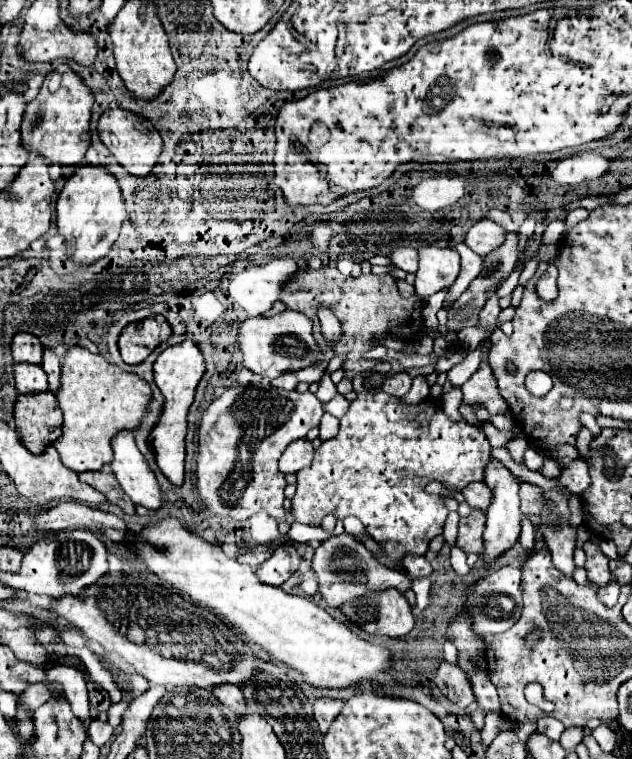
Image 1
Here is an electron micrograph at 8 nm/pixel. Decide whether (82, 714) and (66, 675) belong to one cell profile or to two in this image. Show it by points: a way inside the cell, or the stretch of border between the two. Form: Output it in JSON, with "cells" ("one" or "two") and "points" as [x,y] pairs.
{"cells":"one","points":[[74,699]]}

